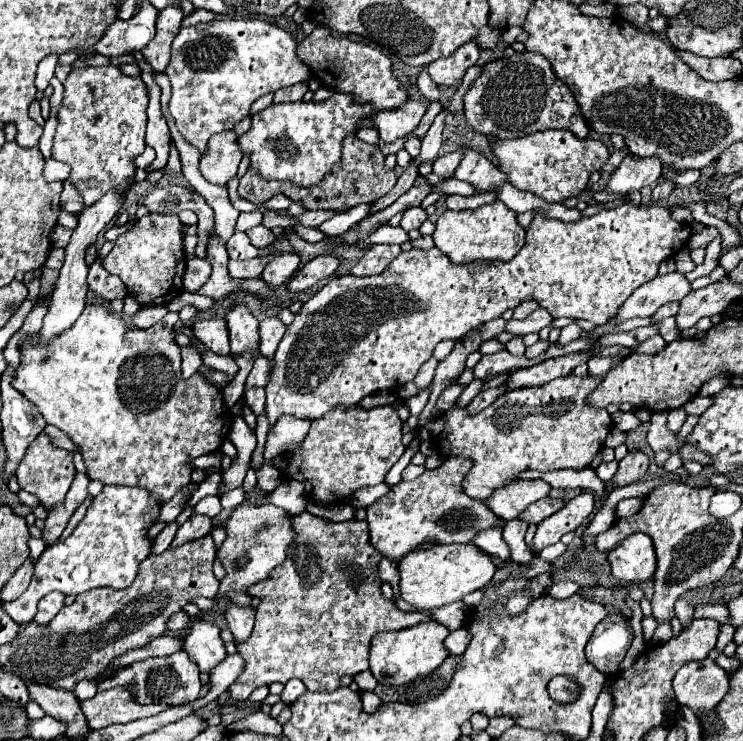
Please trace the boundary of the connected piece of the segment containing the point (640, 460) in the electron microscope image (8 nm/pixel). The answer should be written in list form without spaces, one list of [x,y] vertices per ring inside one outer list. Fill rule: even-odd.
[[[627,452],[623,460],[619,460],[619,470],[613,476],[613,488],[621,488],[633,482],[639,482],[649,468],[649,458],[643,452]]]

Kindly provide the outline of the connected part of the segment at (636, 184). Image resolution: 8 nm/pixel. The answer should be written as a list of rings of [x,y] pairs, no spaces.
[[[627,156],[619,168],[609,176],[605,192],[627,196],[631,192],[637,192],[645,186],[651,186],[661,176],[661,162],[659,158],[635,158]]]

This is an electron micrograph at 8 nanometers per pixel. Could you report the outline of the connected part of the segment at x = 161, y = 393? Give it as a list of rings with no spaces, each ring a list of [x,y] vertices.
[[[87,304],[79,320],[55,340],[41,342],[39,336],[35,336],[23,344],[21,366],[13,380],[13,386],[39,408],[45,422],[63,430],[79,448],[91,480],[149,490],[159,498],[159,504],[169,502],[177,492],[193,484],[191,462],[203,454],[217,452],[233,420],[227,406],[219,412],[223,394],[217,386],[211,386],[205,376],[211,370],[209,366],[203,364],[201,370],[187,380],[181,376],[181,354],[173,342],[175,322],[177,314],[167,312],[155,326],[137,330],[129,328],[119,314],[103,306]]]

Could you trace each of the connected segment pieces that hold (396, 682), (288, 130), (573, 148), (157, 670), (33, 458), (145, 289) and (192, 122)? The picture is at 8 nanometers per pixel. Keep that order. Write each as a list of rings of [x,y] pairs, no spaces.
[[[435,620],[417,624],[411,628],[395,630],[395,632],[377,634],[371,640],[369,670],[373,672],[373,676],[377,678],[379,684],[387,684],[387,686],[403,686],[419,676],[425,676],[425,674],[433,672],[437,666],[441,666],[443,660],[449,656],[449,652],[443,646],[443,640],[447,638],[447,634],[449,634],[449,630]]]
[[[335,92],[323,102],[299,100],[273,104],[251,116],[251,128],[237,144],[243,154],[249,154],[249,168],[265,180],[281,180],[299,188],[309,188],[333,172],[333,166],[341,160],[343,140],[347,136],[357,136],[359,122],[377,112],[379,110],[373,110],[373,106],[361,106],[359,102],[353,102],[349,94],[341,92]]]
[[[545,130],[517,140],[493,142],[493,150],[499,158],[499,168],[507,174],[509,184],[519,190],[529,190],[547,202],[561,202],[569,196],[577,196],[589,180],[591,172],[599,172],[609,160],[607,146],[601,140],[577,138],[569,130]]]
[[[175,652],[171,656],[165,658],[147,658],[143,662],[135,662],[131,666],[127,666],[125,670],[119,670],[115,676],[109,676],[105,680],[99,682],[99,692],[105,692],[109,688],[115,686],[125,686],[125,684],[137,684],[137,702],[139,704],[155,704],[155,702],[169,702],[173,706],[177,704],[189,704],[195,698],[199,698],[199,690],[201,690],[201,680],[199,680],[199,670],[195,666],[195,662],[189,660],[187,652]]]
[[[39,434],[37,440],[33,440],[33,444],[27,448],[25,458],[21,460],[21,466],[17,468],[17,478],[19,478],[21,490],[35,494],[47,512],[53,510],[55,506],[63,504],[73,476],[75,476],[75,466],[73,466],[71,452],[55,448],[51,444],[49,436],[45,436],[45,434]]]
[[[147,214],[137,220],[125,234],[115,240],[113,250],[105,258],[105,268],[119,276],[127,286],[131,298],[153,298],[147,306],[169,304],[181,292],[183,272],[185,272],[185,252],[183,252],[183,232],[185,224],[179,216]]]
[[[237,18],[237,20],[213,20],[209,24],[197,24],[189,28],[181,28],[171,46],[171,62],[165,70],[171,82],[171,100],[169,112],[191,146],[195,146],[201,154],[213,134],[221,134],[225,130],[233,130],[243,118],[249,116],[251,104],[269,92],[275,92],[283,86],[293,86],[299,82],[307,82],[313,78],[313,72],[301,58],[297,58],[297,40],[293,34],[285,32],[277,24],[265,22],[261,18]]]

